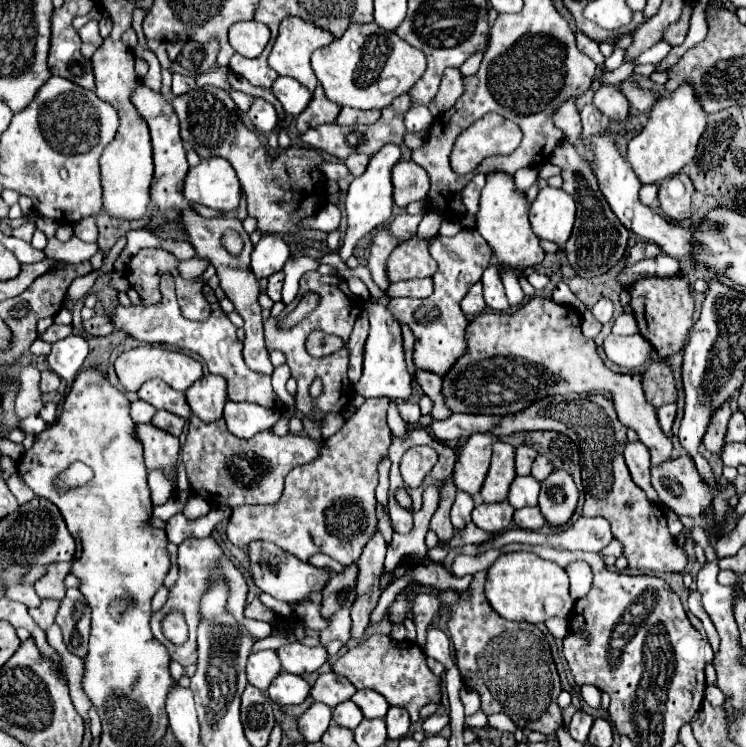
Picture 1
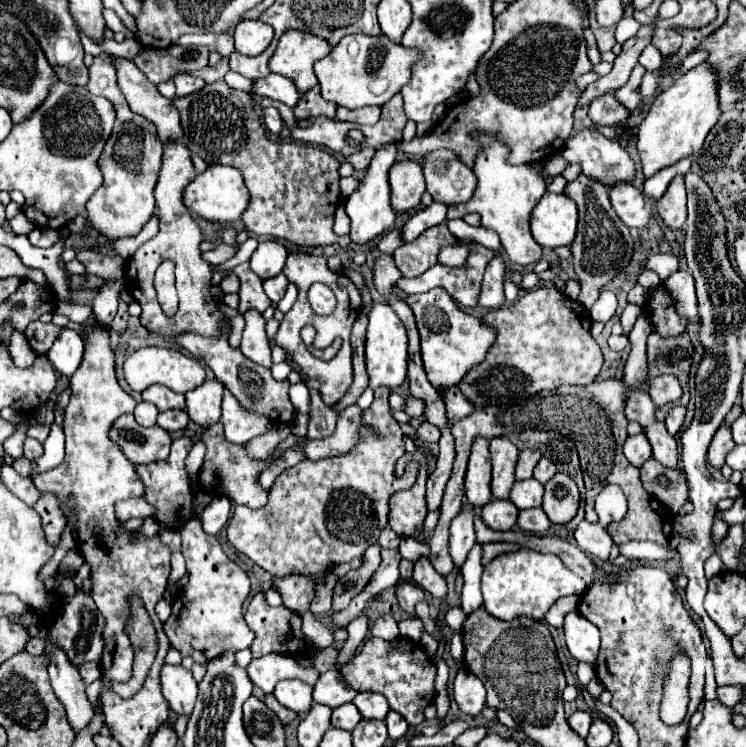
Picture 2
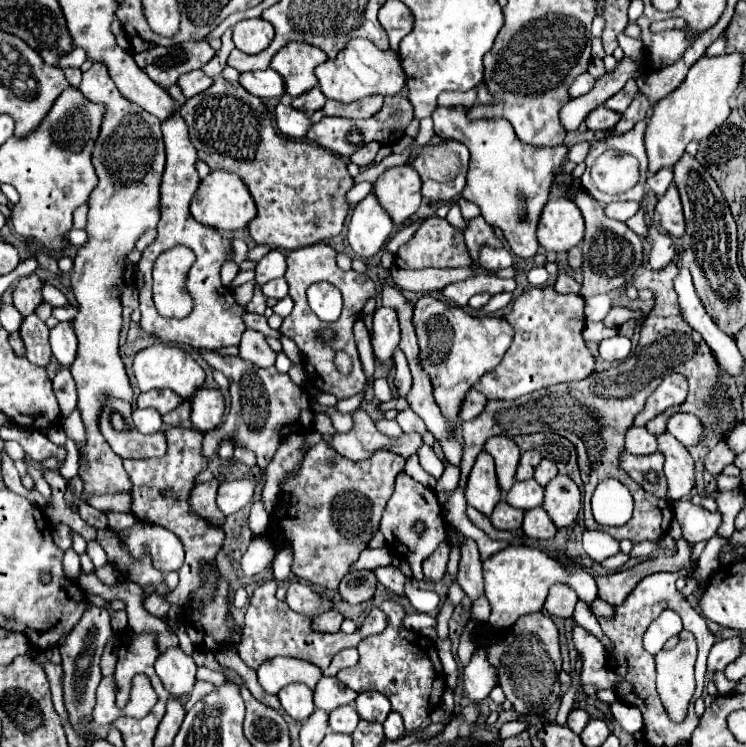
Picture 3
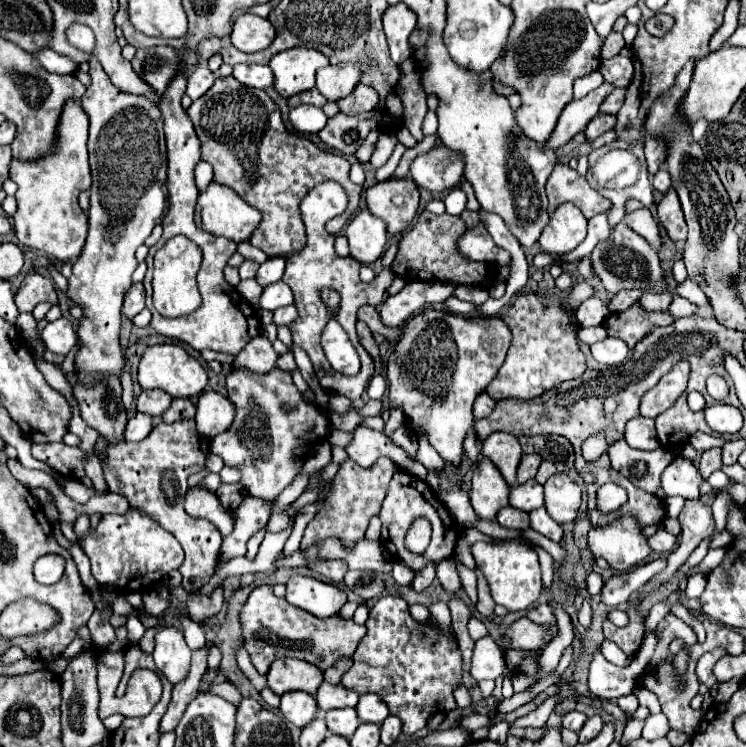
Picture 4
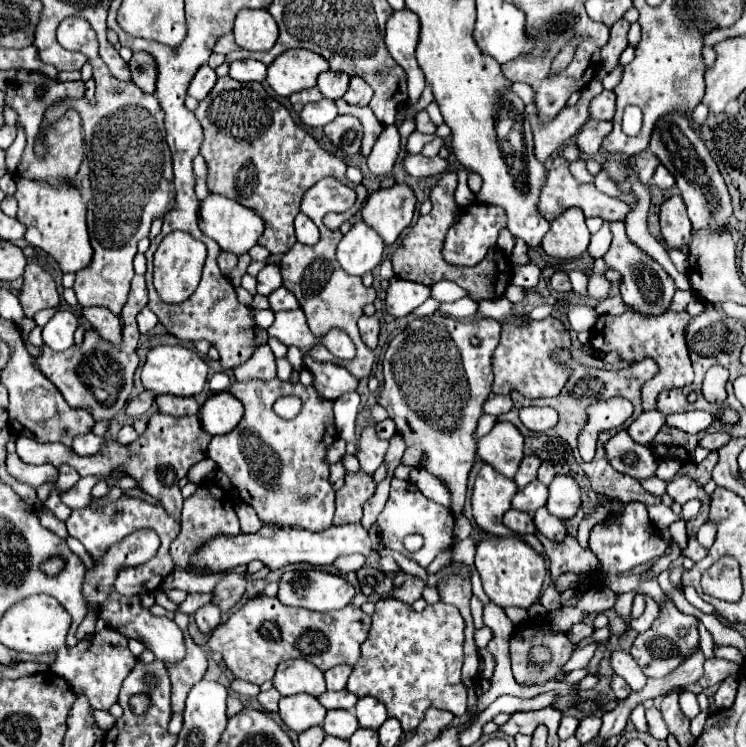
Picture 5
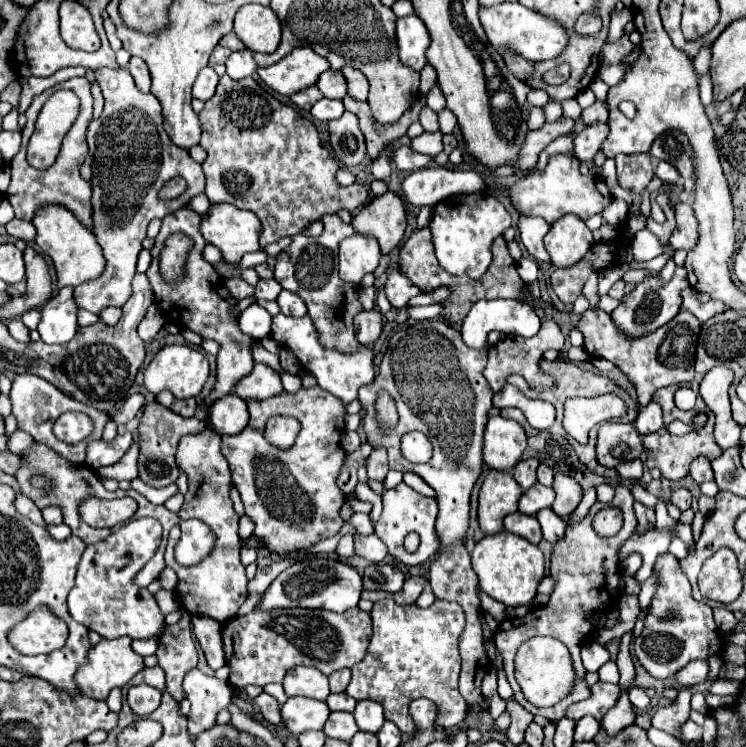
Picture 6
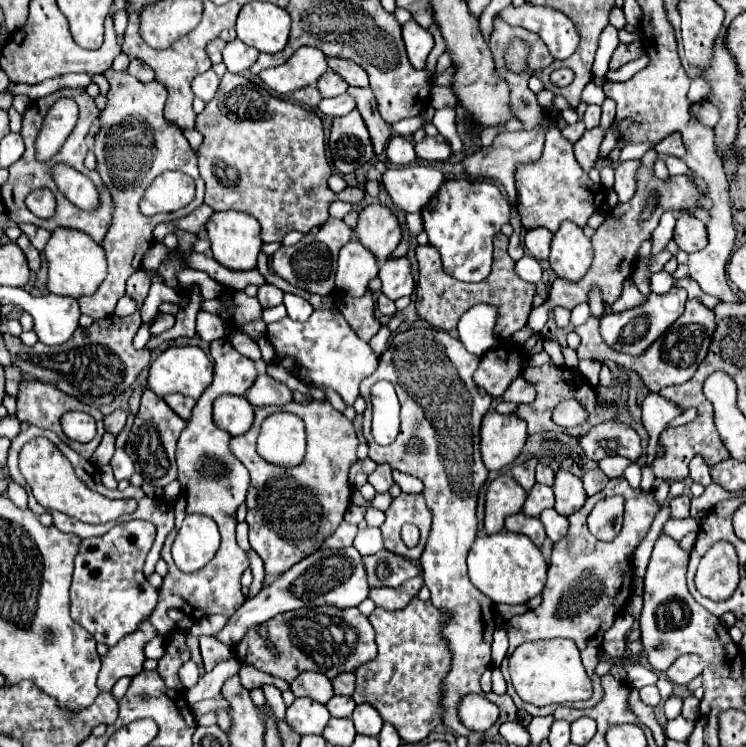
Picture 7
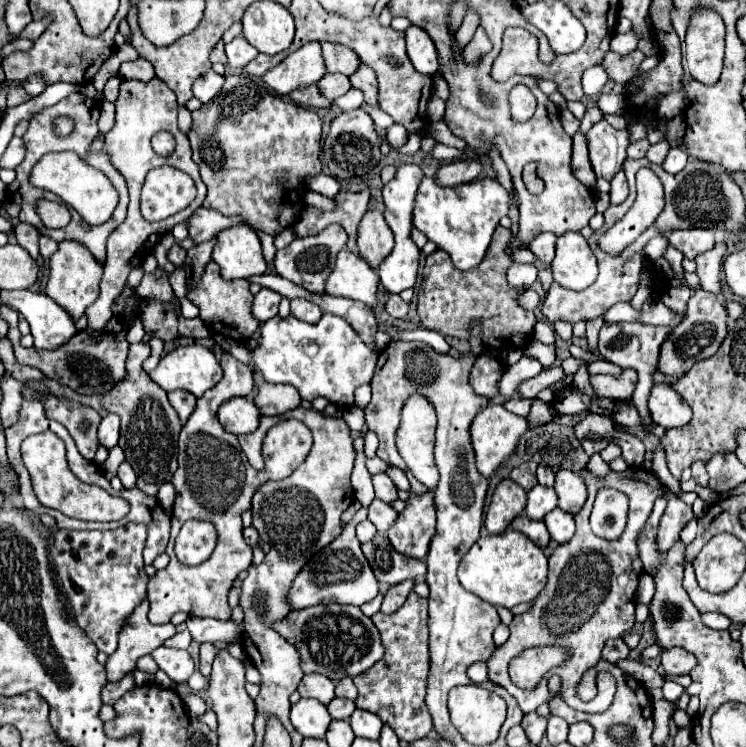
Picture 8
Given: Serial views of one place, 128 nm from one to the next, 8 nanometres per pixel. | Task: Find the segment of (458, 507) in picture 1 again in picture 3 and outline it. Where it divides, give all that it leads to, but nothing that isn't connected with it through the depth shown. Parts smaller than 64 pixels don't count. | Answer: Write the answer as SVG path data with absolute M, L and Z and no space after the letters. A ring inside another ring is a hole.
M452 532L448 534L448 542L452 546L460 548L460 572L458 572L458 582L464 588L464 592L476 600L484 594L484 578L482 578L482 560L480 560L480 552L474 544L474 540L466 540L464 544L456 544L456 538L452 536Z

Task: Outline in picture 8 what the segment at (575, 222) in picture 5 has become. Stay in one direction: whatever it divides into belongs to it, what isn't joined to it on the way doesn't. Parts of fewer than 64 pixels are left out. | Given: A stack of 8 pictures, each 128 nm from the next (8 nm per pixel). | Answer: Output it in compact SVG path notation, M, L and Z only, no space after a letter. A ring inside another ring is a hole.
M566 232L556 242L556 258L552 260L554 282L568 290L586 290L598 276L596 256L586 238L578 232Z

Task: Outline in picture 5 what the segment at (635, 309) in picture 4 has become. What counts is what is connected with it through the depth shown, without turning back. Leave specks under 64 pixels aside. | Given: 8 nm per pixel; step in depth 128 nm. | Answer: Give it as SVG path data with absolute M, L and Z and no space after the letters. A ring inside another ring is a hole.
M624 312L622 316L598 316L592 332L590 332L590 346L596 352L618 352L622 362L634 364L644 358L652 358L658 364L658 372L652 380L644 382L640 388L642 406L644 410L656 408L656 398L662 390L682 388L692 384L694 370L690 366L688 344L686 344L686 326L690 322L688 312L664 312L664 316L640 316L634 312Z

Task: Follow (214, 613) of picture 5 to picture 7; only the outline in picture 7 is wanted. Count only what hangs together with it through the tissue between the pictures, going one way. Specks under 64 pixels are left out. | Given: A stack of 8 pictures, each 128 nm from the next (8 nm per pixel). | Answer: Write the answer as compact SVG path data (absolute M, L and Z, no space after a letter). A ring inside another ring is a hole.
M200 636L200 652L206 672L210 672L218 662L234 658L234 650L226 644L218 644L214 636Z

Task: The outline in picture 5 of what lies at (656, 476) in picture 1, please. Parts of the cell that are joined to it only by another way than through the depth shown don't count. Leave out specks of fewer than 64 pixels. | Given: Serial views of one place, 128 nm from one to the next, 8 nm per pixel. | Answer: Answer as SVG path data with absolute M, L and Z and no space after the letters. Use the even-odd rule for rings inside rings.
M626 430L616 432L604 444L604 450L606 450L606 458L614 470L628 474L636 480L652 478L656 472L658 460L656 460L656 456L652 456L652 450L648 450L648 446L634 442Z

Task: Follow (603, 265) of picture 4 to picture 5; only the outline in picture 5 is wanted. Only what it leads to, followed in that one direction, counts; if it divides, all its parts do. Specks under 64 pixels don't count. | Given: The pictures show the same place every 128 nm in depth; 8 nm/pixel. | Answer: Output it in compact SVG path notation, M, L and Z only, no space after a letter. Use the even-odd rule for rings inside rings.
M618 220L610 222L610 230L612 230L614 238L612 238L610 250L604 254L604 260L612 270L616 270L616 272L620 272L624 276L624 280L620 284L624 304L632 312L638 312L642 316L658 316L658 314L668 312L672 296L676 292L674 280L648 254L644 254L638 246L634 246L628 240L628 236L624 232L624 222L618 222Z

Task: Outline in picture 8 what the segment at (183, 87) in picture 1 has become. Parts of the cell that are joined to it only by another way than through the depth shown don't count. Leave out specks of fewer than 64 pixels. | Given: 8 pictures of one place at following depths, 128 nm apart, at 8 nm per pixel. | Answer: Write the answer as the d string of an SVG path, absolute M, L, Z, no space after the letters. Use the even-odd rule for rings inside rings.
M208 70L204 76L200 76L200 78L194 82L192 90L194 90L194 96L196 96L200 102L206 104L206 102L210 102L210 100L220 92L222 84L224 84L224 76L216 74L214 70Z

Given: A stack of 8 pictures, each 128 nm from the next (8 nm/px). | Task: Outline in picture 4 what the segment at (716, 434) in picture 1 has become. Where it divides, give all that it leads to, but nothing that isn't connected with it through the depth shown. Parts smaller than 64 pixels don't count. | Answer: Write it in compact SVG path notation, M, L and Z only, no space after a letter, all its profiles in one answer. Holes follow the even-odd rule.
M710 448L702 454L700 464L698 464L698 472L702 478L708 478L714 470L722 468L722 450L720 448Z

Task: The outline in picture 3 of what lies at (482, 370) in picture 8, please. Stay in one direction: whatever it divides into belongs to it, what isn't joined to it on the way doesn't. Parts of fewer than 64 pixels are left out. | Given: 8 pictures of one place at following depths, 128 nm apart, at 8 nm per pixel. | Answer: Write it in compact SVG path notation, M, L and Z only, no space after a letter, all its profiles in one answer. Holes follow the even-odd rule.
M552 286L530 288L522 292L506 314L506 320L514 328L514 342L508 348L500 366L474 386L488 400L516 400L524 394L540 388L554 386L558 382L582 380L594 372L594 356L584 346L584 298L580 294L558 294Z

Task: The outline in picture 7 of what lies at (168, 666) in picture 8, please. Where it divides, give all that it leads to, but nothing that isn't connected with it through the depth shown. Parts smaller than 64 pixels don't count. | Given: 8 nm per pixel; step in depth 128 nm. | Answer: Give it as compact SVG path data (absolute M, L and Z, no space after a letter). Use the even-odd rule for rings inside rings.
M154 638L154 640L150 640L150 642L146 644L144 652L146 652L146 658L154 658L154 660L160 660L160 658L164 656L164 646L160 644L160 640L158 640L158 638ZM188 660L188 662L184 662L182 666L180 666L180 682L182 682L182 686L184 688L190 688L190 686L194 686L196 684L196 680L198 680L198 666L192 662L192 660Z

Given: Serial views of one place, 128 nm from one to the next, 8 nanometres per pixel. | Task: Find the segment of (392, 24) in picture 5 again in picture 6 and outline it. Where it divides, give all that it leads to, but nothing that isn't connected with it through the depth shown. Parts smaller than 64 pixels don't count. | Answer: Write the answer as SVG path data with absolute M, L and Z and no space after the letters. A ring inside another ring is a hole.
M416 14L398 18L396 36L398 36L400 60L406 66L420 72L426 64L426 50L430 46L430 34L426 24Z

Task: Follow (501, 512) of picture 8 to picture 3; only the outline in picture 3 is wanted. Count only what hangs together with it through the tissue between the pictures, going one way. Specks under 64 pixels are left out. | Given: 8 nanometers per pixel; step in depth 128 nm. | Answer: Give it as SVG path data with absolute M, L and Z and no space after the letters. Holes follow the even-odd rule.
M482 450L468 476L466 502L484 516L490 516L500 500L502 500L502 490L498 486L498 478L494 472L494 460L486 450ZM556 582L556 584L550 586L550 592L548 592L548 598L546 598L544 610L548 614L556 614L556 616L562 616L562 618L570 618L572 612L574 612L576 602L578 602L576 592L570 586Z

